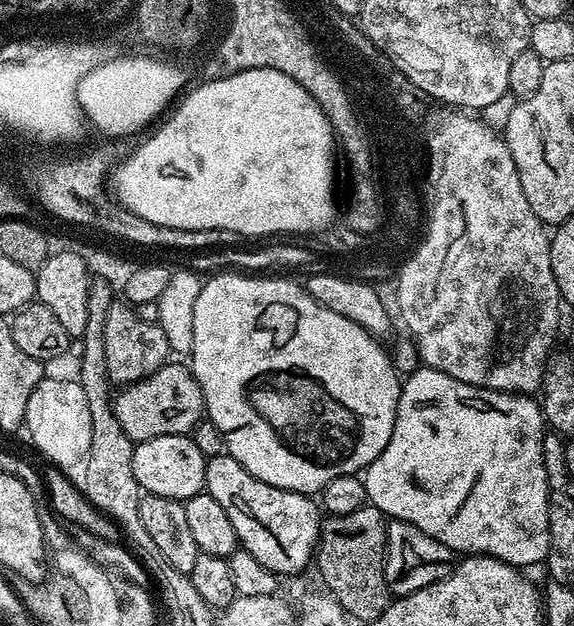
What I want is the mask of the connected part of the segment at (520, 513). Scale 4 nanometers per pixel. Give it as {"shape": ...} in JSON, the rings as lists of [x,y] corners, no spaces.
{"shape":[[[416,366],[411,376],[402,380],[397,401],[397,417],[393,421],[393,433],[389,437],[389,445],[362,472],[361,478],[370,506],[382,511],[391,519],[409,521],[409,525],[417,525],[421,533],[429,533],[441,545],[445,545],[453,553],[469,555],[488,555],[507,563],[516,569],[527,569],[534,563],[542,564],[549,553],[551,538],[549,537],[549,517],[547,516],[547,474],[543,460],[543,437],[545,424],[543,411],[531,395],[517,395],[513,391],[494,391],[477,385],[469,385],[465,381],[457,381],[457,377],[449,377],[449,373],[441,373],[432,367]]]}

